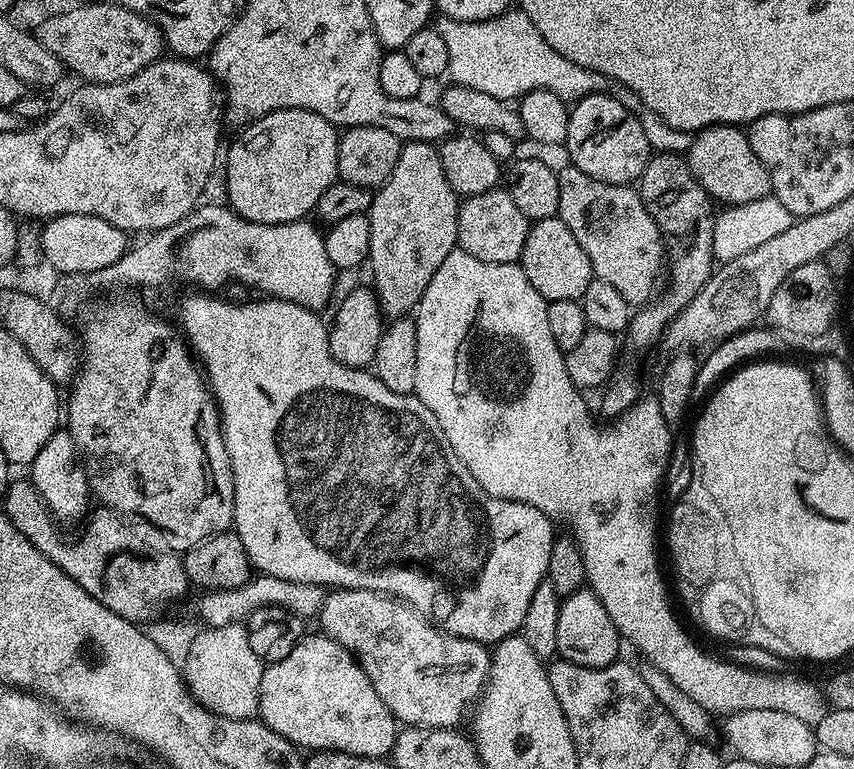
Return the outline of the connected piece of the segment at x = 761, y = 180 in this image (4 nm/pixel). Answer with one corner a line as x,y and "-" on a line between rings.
711,124
695,133
686,153
688,168
698,178
713,201
721,205
755,204
772,195
770,174
764,163
754,154
747,135
731,124

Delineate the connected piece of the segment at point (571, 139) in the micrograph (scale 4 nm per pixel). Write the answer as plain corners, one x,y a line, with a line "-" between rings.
593,92
591,96
575,101
571,105
568,117
568,139
566,149
575,167
580,168
590,178
598,178
611,184
631,185
639,181
650,159
648,139
643,126
638,122
622,102
614,102
612,96

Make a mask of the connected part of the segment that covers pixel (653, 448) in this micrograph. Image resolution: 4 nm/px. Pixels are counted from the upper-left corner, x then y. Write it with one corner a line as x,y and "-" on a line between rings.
459,250
452,252
438,266
434,278
430,278
430,286
422,294
419,304
414,309
416,321
416,333
418,334
416,350
416,391
418,397
429,410
438,418
438,426
450,438
450,446
454,446
454,454
474,474
478,486
486,490
489,496
497,496
500,500
522,500
526,504
533,504
538,510
548,515
549,520
565,524
567,531
575,540
578,550
582,554
584,563
584,578
587,587
592,589
606,606
606,614
610,614
610,622
620,632
625,641
632,640
632,644
644,655
647,663
653,664
686,698
694,698
698,706
702,706
713,714
731,714
742,710
782,710
782,714
791,714
794,718
807,724
816,725
822,722
822,718
830,711
830,705
825,699
825,689
820,684
816,685
812,680
803,680
800,676
787,676
784,672
755,672
752,668
739,668
736,664
727,664
724,660
715,660
707,656
690,637
684,633
682,625
676,621
672,608
668,605
668,592
664,589
664,580
656,573
656,499
660,496
660,479
668,468
668,455
672,452
672,432
670,423
663,416
656,398
641,398
627,408
625,412
615,417
609,428
588,428
588,408
584,405
581,389
570,382
570,374
566,370
564,361
565,353
561,352
558,342
550,334
550,322
546,318
548,301
530,286
530,278
521,270
519,263
514,264
491,264
490,262
478,262
474,254
466,254

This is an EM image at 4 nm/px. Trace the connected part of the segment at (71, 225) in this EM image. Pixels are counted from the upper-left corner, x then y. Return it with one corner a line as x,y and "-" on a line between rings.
90,214
53,216
43,225
40,237
47,267
57,268
57,273
65,276
106,270
106,266
114,266
114,262
118,262
130,247
129,233
106,222
106,218

